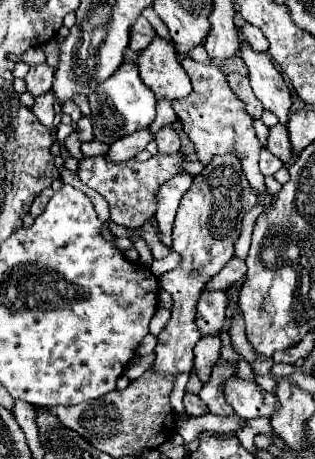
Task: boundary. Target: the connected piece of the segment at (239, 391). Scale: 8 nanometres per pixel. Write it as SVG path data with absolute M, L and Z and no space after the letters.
M241 376L227 378L227 382L223 382L223 394L227 404L241 418L271 416L271 410L275 410L275 396L259 388L255 382L243 380Z

